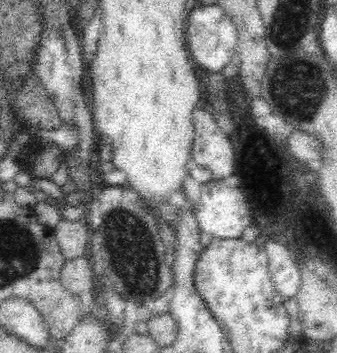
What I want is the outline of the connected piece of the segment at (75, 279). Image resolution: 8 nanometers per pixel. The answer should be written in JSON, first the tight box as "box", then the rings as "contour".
{"box":[60,257,95,297],"contour":[[[87,257],[66,260],[61,270],[60,281],[65,290],[80,297],[84,292],[94,287],[95,275]]]}

